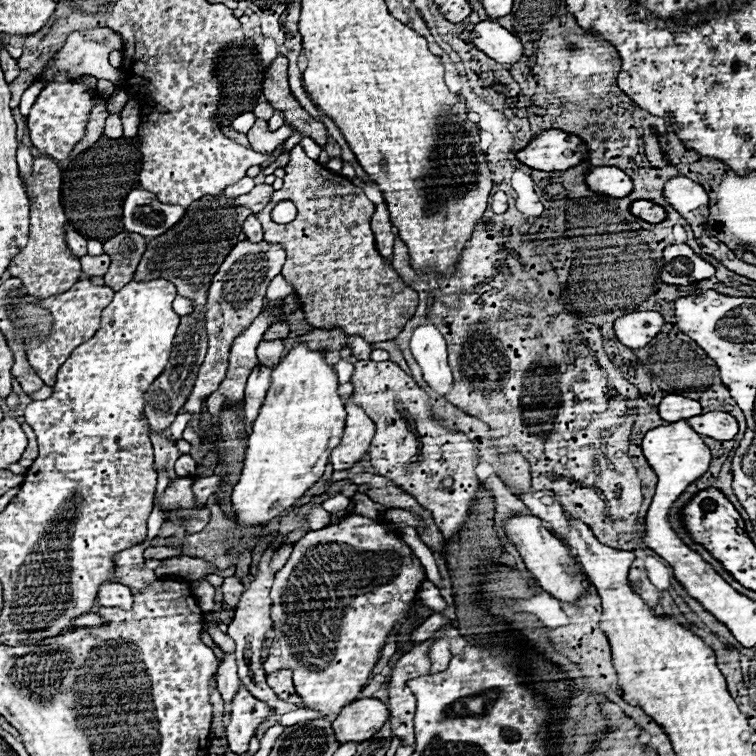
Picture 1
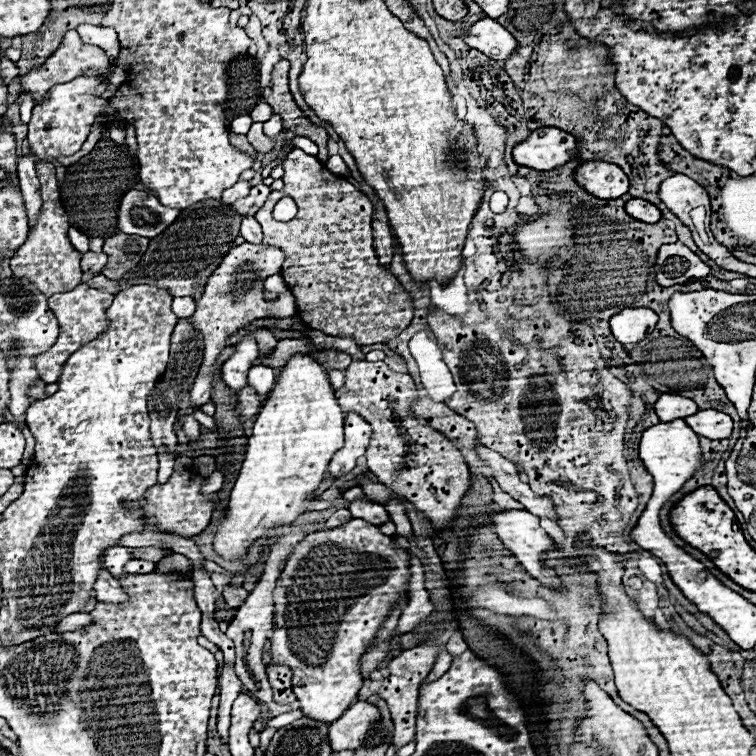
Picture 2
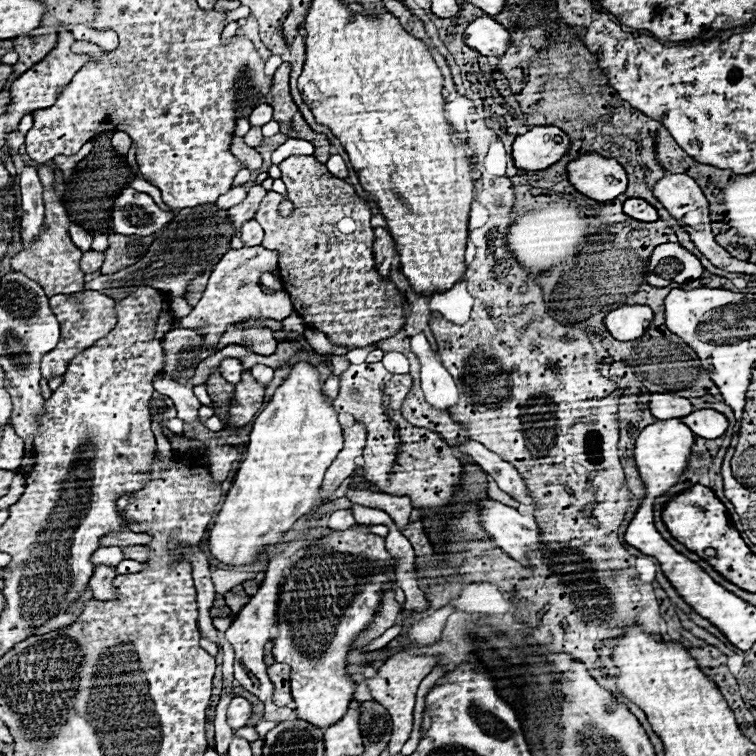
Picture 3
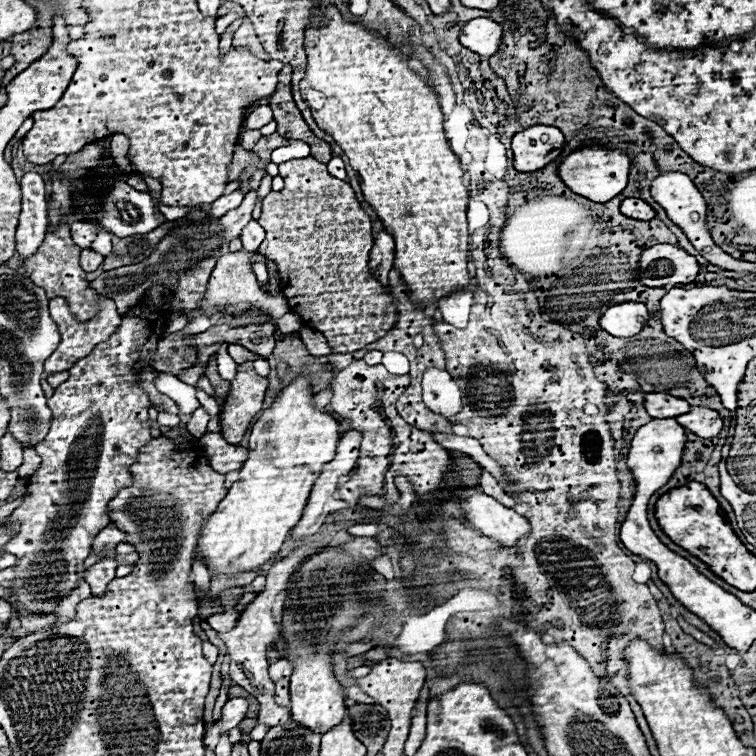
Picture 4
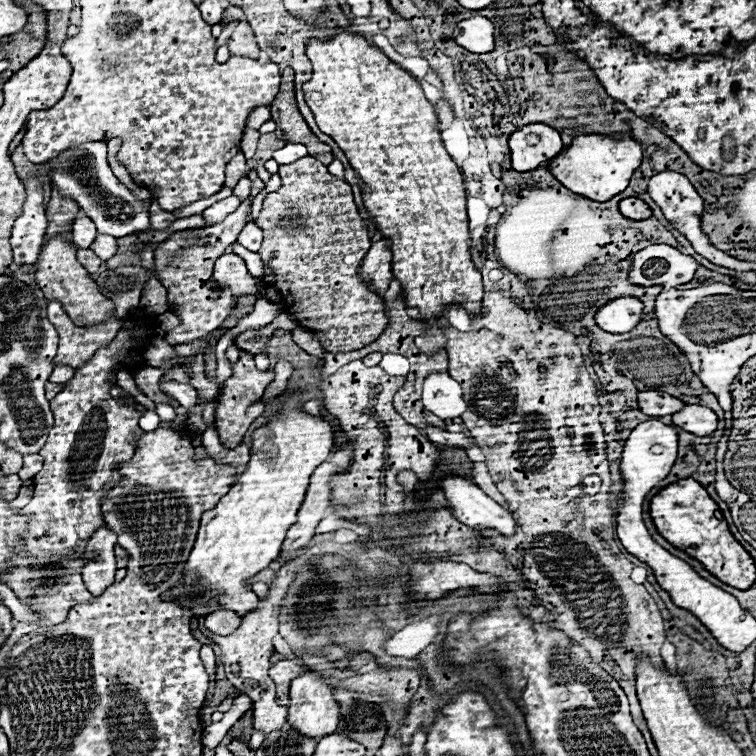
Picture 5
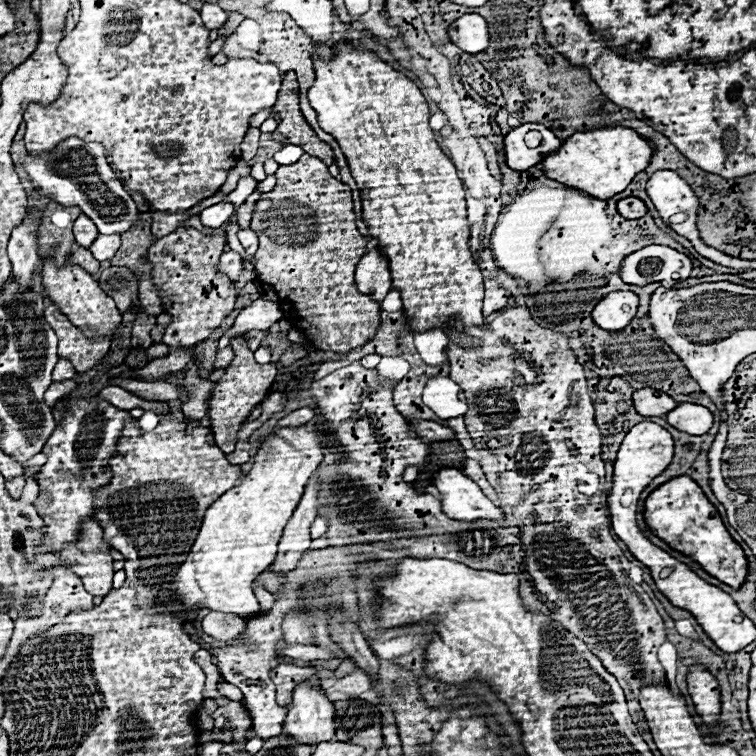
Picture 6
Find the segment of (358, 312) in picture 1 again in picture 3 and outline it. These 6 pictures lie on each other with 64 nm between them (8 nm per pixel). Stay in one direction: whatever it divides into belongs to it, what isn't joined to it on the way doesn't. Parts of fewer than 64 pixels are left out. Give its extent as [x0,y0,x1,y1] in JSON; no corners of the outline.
[256,156,406,348]

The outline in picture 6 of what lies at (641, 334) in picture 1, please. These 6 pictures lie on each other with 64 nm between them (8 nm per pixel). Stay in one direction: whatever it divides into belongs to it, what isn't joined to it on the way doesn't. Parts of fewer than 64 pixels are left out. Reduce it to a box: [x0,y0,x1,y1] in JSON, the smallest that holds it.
[592,292,638,332]

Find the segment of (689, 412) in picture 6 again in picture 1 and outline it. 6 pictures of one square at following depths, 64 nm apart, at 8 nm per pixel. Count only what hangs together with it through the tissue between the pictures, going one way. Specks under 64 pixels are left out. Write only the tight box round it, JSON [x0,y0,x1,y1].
[690,412,738,440]

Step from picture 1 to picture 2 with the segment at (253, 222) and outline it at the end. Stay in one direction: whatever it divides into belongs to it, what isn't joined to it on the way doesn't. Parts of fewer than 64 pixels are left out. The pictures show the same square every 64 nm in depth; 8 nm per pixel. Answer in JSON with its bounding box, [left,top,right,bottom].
[240,216,262,244]

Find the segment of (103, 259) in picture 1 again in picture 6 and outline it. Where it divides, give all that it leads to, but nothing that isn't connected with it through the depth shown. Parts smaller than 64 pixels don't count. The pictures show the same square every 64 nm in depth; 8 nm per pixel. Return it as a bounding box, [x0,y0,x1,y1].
[72,248,100,274]

